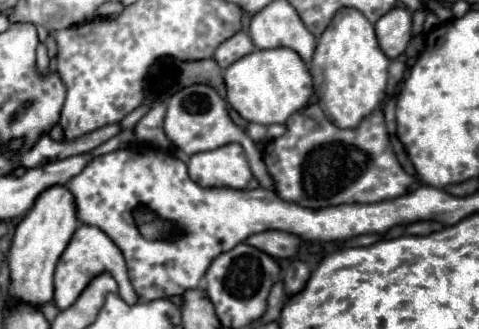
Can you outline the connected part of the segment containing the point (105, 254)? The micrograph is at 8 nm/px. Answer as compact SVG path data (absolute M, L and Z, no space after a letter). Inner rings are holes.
M80 223L78 229L74 231L74 235L72 235L68 247L60 255L58 265L56 265L56 273L54 273L54 303L58 305L58 309L62 311L62 309L70 307L78 299L82 289L90 283L90 279L100 275L100 273L104 273L104 271L110 271L114 275L114 279L118 281L118 287L120 287L120 297L128 305L138 301L138 295L134 293L134 289L132 289L130 281L128 281L128 275L126 275L124 257L118 251L118 247L114 245L114 241L106 233L102 233L98 227Z

